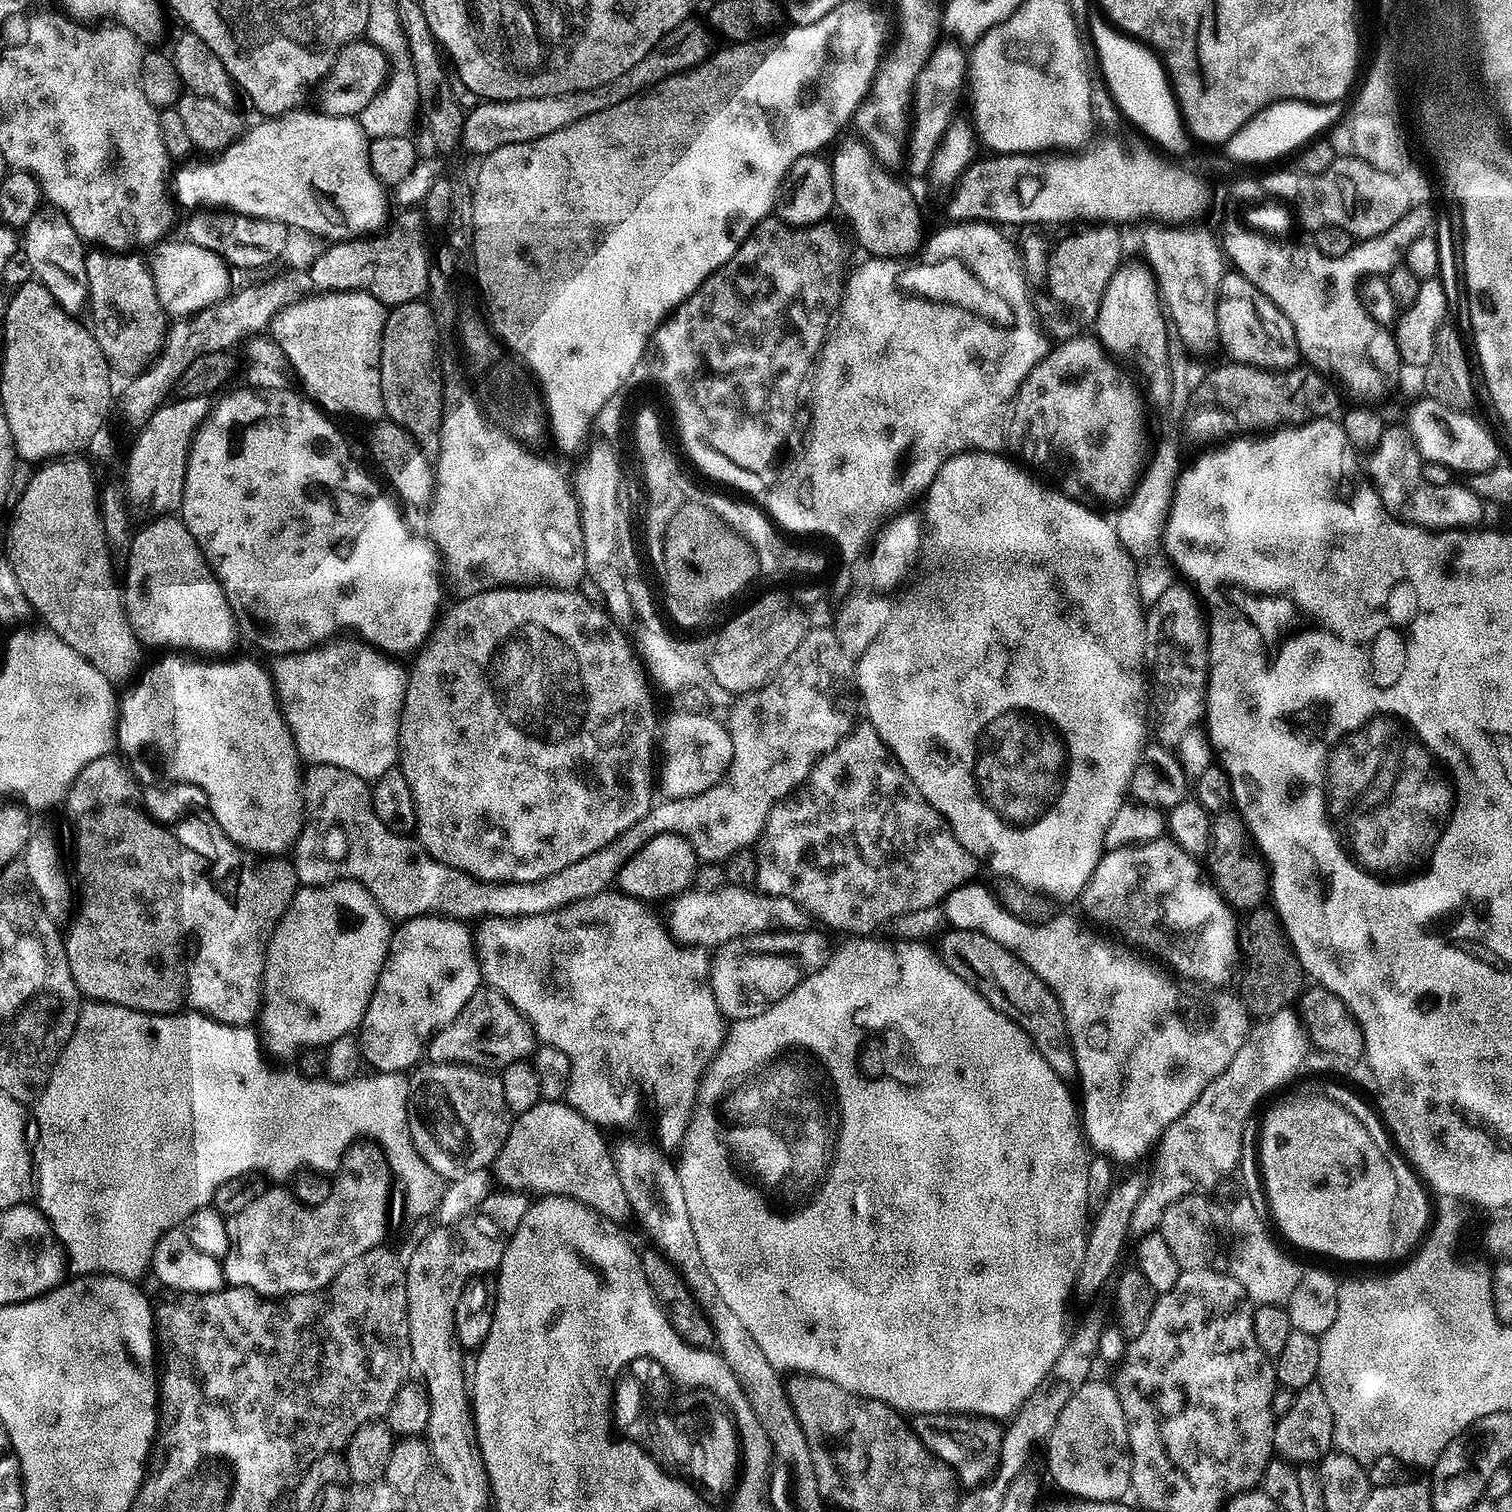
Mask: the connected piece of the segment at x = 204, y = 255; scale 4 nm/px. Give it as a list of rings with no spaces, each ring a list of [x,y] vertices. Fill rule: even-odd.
[[[191,242],[168,243],[161,243],[155,249],[157,252],[150,256],[152,277],[156,283],[158,298],[165,313],[174,318],[186,318],[202,311],[203,308],[214,306],[220,300],[228,299],[230,295],[228,272],[230,273],[230,268],[220,256]]]

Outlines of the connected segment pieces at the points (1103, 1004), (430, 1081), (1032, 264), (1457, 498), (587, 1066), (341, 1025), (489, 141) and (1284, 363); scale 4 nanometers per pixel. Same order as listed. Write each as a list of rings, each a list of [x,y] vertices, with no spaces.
[[[969,882],[958,886],[943,900],[942,907],[947,923],[953,928],[974,930],[994,938],[994,942],[998,942],[998,946],[1006,946],[1006,950],[1010,950],[1019,960],[1026,962],[1026,966],[1030,966],[1030,970],[1034,970],[1034,974],[1038,974],[1038,978],[1042,978],[1042,982],[1046,982],[1046,986],[1050,986],[1050,990],[1058,998],[1062,1008],[1064,1021],[1068,1027],[1068,1037],[1072,1043],[1072,1053],[1076,1059],[1076,1080],[1078,1085],[1080,1084],[1081,1092],[1081,1096],[1079,1092],[1078,1100],[1082,1105],[1082,1131],[1087,1143],[1099,1155],[1111,1156],[1113,1161],[1116,1162],[1120,1162],[1120,1160],[1134,1160],[1138,1156],[1144,1155],[1148,1147],[1151,1146],[1152,1148],[1160,1140],[1164,1131],[1195,1102],[1198,1096],[1202,1094],[1203,1088],[1226,1070],[1227,1066],[1230,1065],[1230,1060],[1238,1053],[1239,1047],[1242,1046],[1247,1038],[1250,1029],[1250,1013],[1245,1008],[1243,1000],[1240,999],[1239,995],[1232,993],[1231,996],[1230,993],[1224,992],[1228,990],[1213,990],[1211,987],[1201,986],[1199,983],[1190,980],[1173,978],[1167,971],[1164,971],[1165,973],[1159,972],[1155,968],[1155,966],[1157,967],[1155,963],[1149,962],[1143,955],[1133,951],[1131,947],[1121,946],[1119,943],[1116,943],[1117,945],[1111,944],[1110,941],[1103,940],[1100,936],[1095,936],[1091,932],[1093,929],[1087,923],[1084,923],[1085,925],[1079,924],[1072,916],[1057,914],[1045,924],[1027,924],[1022,922],[1018,918],[1014,918],[1014,914],[1010,914],[1000,905],[1000,900],[989,885],[987,888],[984,884],[976,883]]]
[[[424,1062],[411,1073],[408,1082],[408,1132],[418,1154],[445,1181],[462,1178],[462,1174],[491,1169],[506,1142],[510,1113],[502,1098],[499,1075],[467,1064],[434,1064]]]
[[[1088,222],[1076,227],[1080,228],[1066,233],[1053,248],[1040,244],[1022,256],[1023,271],[1040,275],[1040,289],[1031,293],[1036,314],[1049,337],[1060,342],[1079,336],[1095,325],[1106,286],[1120,267],[1120,255],[1124,252],[1120,232],[1116,229],[1119,227],[1108,222]]]
[[[1385,427],[1382,438],[1367,453],[1366,476],[1376,487],[1380,501],[1392,516],[1406,524],[1444,532],[1447,528],[1474,528],[1483,518],[1485,501],[1467,483],[1454,482],[1450,486],[1434,486],[1422,475],[1422,457],[1407,427]]]
[[[609,890],[594,898],[586,898],[568,904],[556,912],[515,918],[490,916],[475,925],[474,947],[476,958],[480,962],[483,983],[487,987],[493,988],[494,991],[502,993],[527,1018],[528,1023],[536,1032],[536,1039],[540,1044],[558,1046],[558,1050],[562,1050],[562,1054],[566,1054],[570,1058],[570,1086],[566,1090],[564,1100],[571,1108],[601,1130],[624,1128],[640,1112],[641,1092],[656,1107],[656,1136],[660,1139],[661,1144],[659,1147],[661,1149],[678,1147],[679,1149],[685,1143],[688,1124],[692,1121],[692,1112],[696,1108],[700,1094],[700,1082],[704,1079],[705,1072],[711,1067],[712,1060],[719,1055],[725,1043],[726,1021],[714,998],[709,953],[702,948],[681,944],[668,931],[665,921],[661,917],[659,920],[648,908],[651,907],[643,900],[625,896],[619,890]]]
[[[336,880],[332,884],[325,884],[323,886],[297,887],[294,898],[286,910],[286,914],[280,920],[279,924],[277,924],[272,935],[272,941],[268,944],[268,957],[264,963],[264,998],[258,1017],[258,1028],[262,1033],[263,1047],[273,1057],[292,1055],[292,1057],[295,1057],[303,1049],[327,1046],[330,1042],[334,1042],[338,1038],[355,1033],[359,1029],[362,1018],[366,1014],[366,1006],[374,994],[374,986],[378,982],[384,961],[388,959],[389,939],[390,921],[388,917],[384,915],[376,899],[358,881]]]
[[[694,20],[685,21],[676,29],[673,38],[667,41],[664,49],[648,55],[623,79],[616,79],[608,87],[598,87],[594,91],[571,92],[560,96],[477,103],[478,106],[472,110],[470,108],[465,115],[461,147],[478,154],[477,156],[485,156],[506,145],[516,145],[546,137],[556,130],[568,128],[582,118],[596,114],[599,110],[610,109],[618,102],[628,100],[629,97],[645,91],[653,84],[663,83],[666,77],[679,75],[706,60],[712,50],[707,35],[709,36],[709,33],[702,24],[700,26],[694,23]]]
[[[1235,270],[1225,271],[1220,283],[1216,335],[1218,344],[1232,355],[1229,357],[1237,364],[1283,370],[1297,367],[1302,360],[1294,326],[1290,326],[1286,314],[1282,314],[1282,310],[1278,310],[1278,306],[1274,306],[1274,302],[1270,302],[1262,290],[1258,290],[1241,272]]]

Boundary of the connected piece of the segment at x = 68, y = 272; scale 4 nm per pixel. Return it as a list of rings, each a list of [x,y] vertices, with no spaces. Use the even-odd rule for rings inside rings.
[[[49,211],[49,216],[37,214],[22,229],[22,254],[28,258],[32,267],[31,275],[39,280],[46,290],[74,317],[81,315],[80,311],[87,309],[90,304],[88,279],[86,278],[86,244],[70,226],[70,222],[61,216],[59,211]]]

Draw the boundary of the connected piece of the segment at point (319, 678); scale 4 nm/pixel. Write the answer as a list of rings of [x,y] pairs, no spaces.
[[[332,642],[306,652],[294,652],[291,656],[278,656],[271,661],[270,671],[284,720],[290,726],[301,761],[308,766],[342,766],[342,770],[350,770],[350,774],[374,782],[398,764],[406,676],[392,665],[395,663],[385,653],[371,646],[359,647],[339,648]]]

